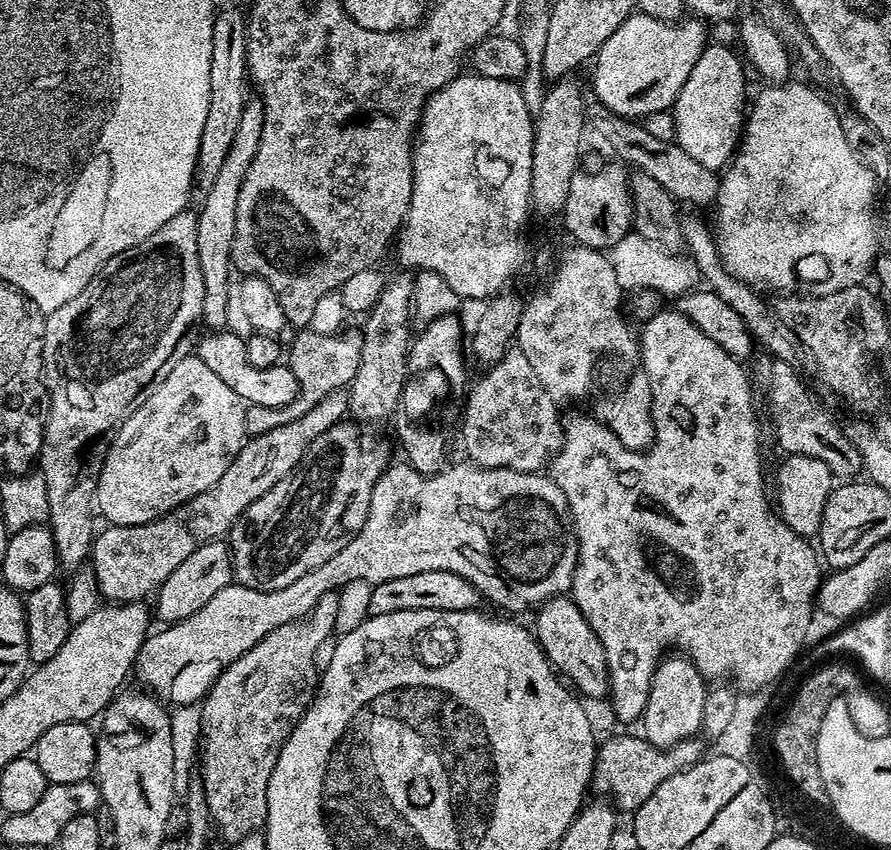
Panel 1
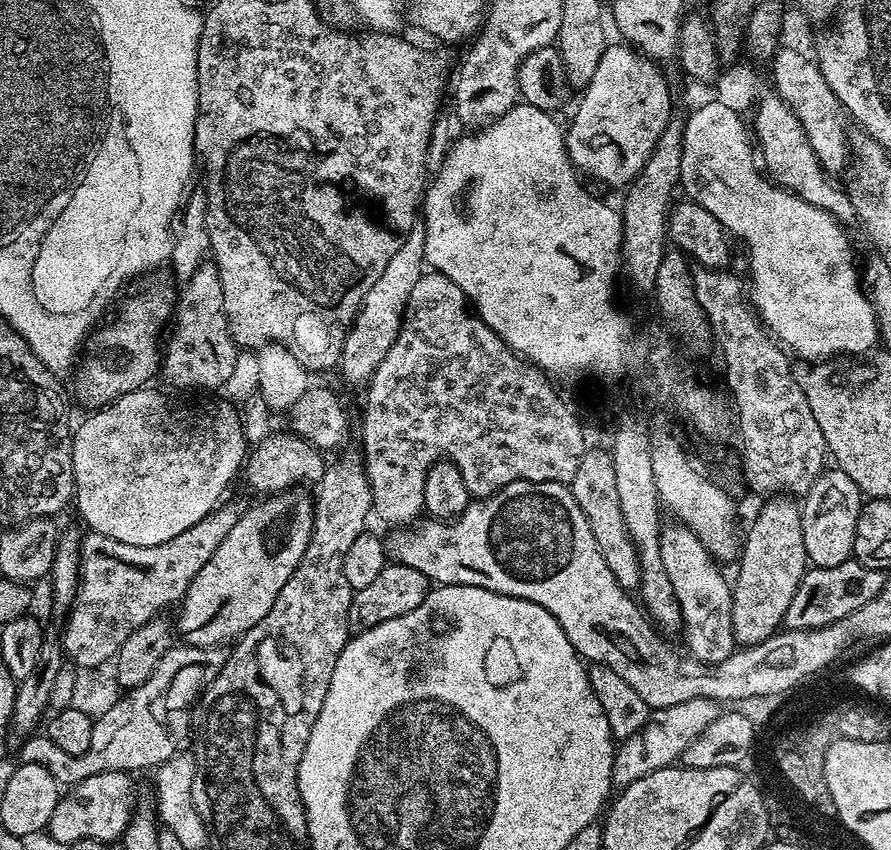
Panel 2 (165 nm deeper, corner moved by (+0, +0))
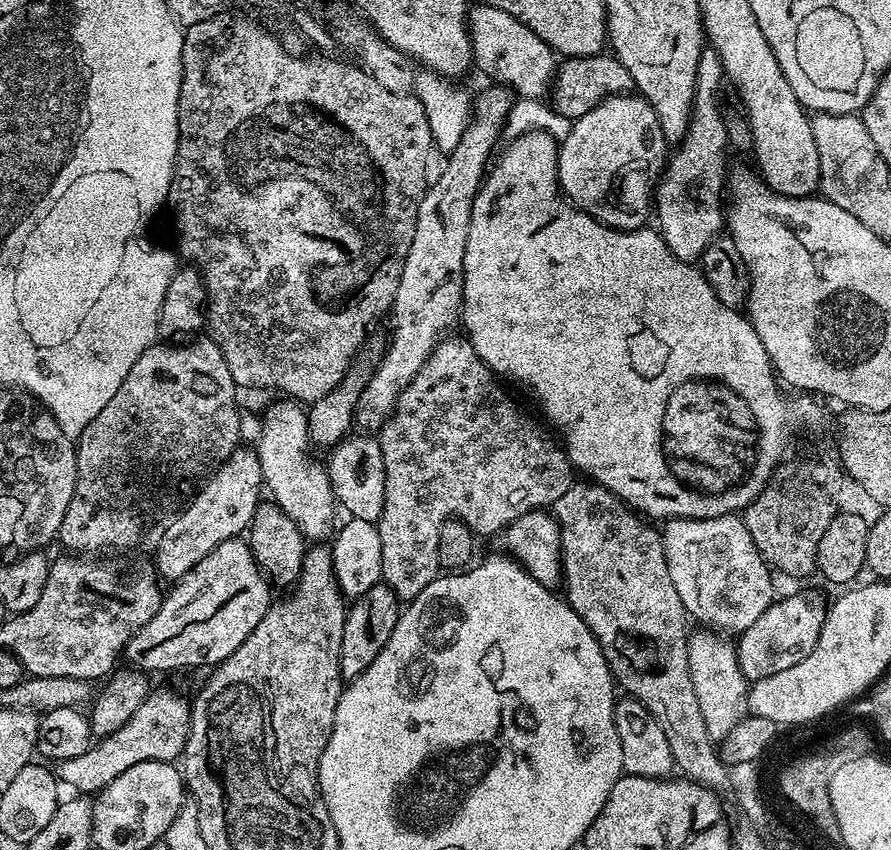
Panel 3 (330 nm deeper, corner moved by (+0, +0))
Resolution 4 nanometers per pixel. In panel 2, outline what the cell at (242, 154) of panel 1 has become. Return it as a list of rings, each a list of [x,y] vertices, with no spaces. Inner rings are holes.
[[[201,263],[191,279],[179,289],[178,307],[171,328],[172,337],[162,348],[162,377],[165,382],[176,388],[223,389],[234,371],[238,349],[228,329],[222,282],[215,263]]]

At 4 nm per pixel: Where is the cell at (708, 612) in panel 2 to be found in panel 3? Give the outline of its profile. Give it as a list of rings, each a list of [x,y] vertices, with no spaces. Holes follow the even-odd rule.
[[[693,631],[688,637],[688,665],[690,666],[690,682],[694,682],[694,694],[698,694],[698,710],[702,710],[702,718],[706,722],[706,734],[714,742],[719,742],[738,726],[738,722],[744,719],[748,712],[749,680],[744,678],[744,672],[740,669],[740,660],[736,657],[736,648],[731,644],[731,639],[721,638],[715,631]]]

